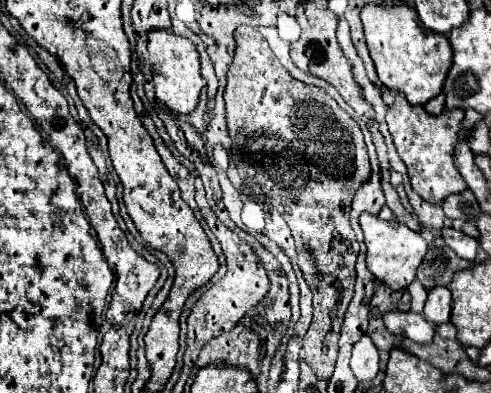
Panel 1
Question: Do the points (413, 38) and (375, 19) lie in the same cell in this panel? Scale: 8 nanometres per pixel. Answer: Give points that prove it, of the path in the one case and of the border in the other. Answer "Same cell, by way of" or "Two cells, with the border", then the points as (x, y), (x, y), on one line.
Same cell, by way of (395, 32)

